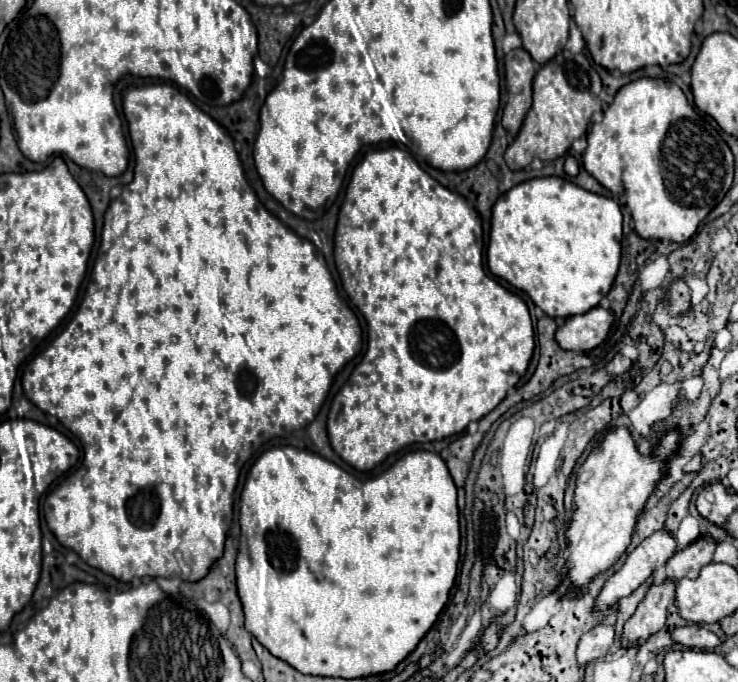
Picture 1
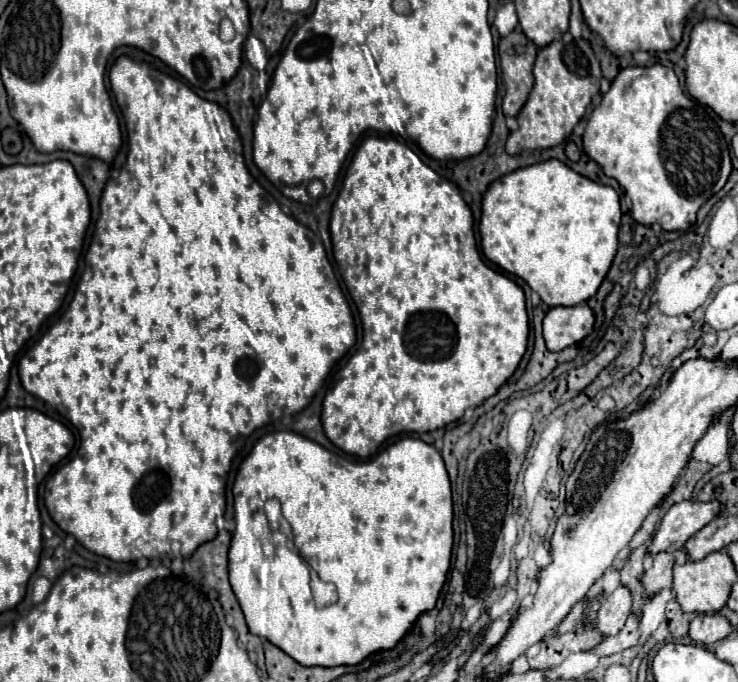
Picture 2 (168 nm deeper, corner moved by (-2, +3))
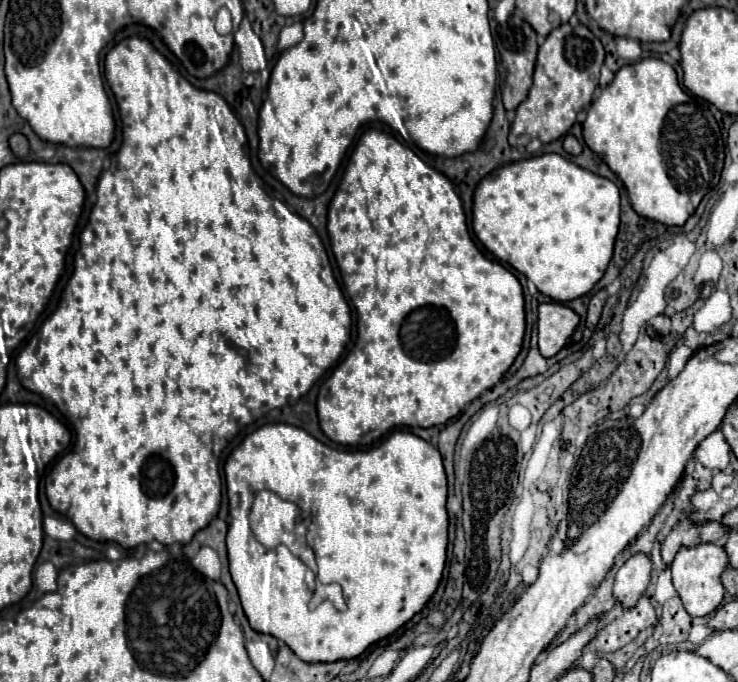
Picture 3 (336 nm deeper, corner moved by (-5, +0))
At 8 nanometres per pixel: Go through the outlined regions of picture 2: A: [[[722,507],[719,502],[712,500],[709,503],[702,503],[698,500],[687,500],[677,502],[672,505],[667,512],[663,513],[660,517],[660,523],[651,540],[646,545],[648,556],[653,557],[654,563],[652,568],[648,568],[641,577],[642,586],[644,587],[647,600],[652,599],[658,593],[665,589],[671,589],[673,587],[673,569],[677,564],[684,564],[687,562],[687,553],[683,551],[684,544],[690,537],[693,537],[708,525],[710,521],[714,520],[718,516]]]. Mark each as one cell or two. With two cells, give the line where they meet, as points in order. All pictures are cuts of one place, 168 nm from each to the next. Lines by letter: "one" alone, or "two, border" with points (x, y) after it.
A: two, border (682, 549), (679, 548), (673, 552), (657, 552), (651, 556)

